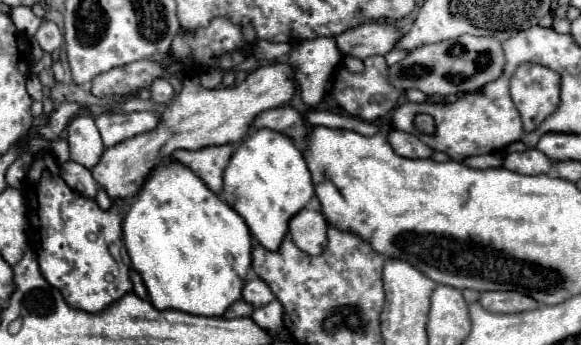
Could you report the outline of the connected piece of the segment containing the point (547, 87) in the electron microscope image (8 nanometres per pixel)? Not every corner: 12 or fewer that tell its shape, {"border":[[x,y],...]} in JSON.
{"border":[[520,65],[510,95],[530,132],[558,107],[558,75]]}

